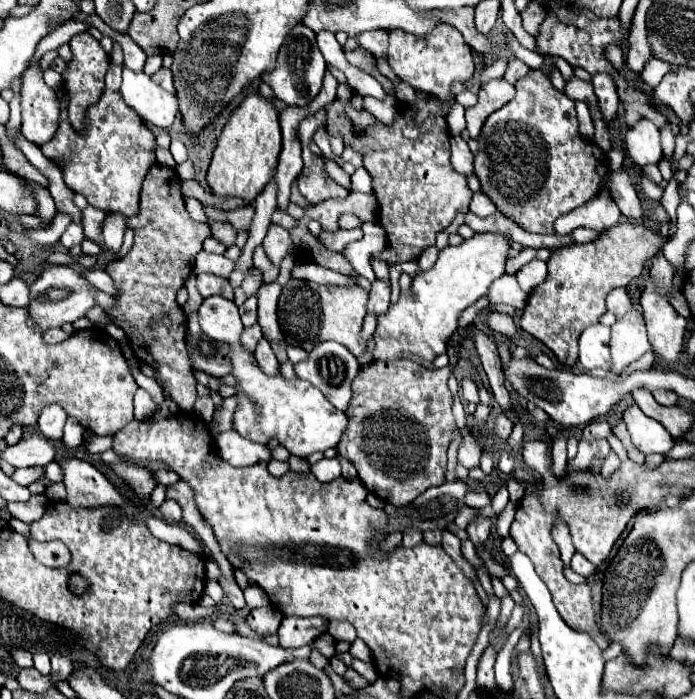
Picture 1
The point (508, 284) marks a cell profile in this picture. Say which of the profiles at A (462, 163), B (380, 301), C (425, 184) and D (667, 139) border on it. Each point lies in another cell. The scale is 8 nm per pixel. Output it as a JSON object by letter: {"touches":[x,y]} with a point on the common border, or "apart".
{"A":"apart","B":"apart","C":"apart","D":"apart"}

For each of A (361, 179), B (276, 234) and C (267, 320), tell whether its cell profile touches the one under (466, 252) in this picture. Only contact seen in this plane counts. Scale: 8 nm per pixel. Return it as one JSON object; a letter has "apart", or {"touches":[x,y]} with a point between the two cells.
{"A":"apart","B":"apart","C":"apart"}

